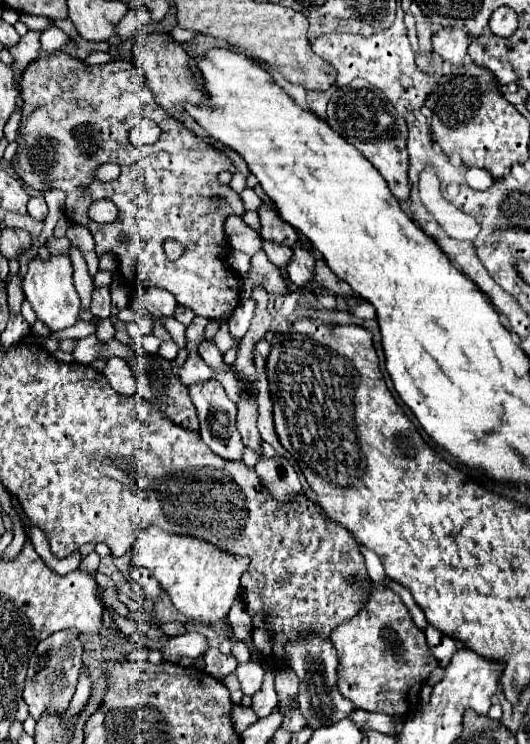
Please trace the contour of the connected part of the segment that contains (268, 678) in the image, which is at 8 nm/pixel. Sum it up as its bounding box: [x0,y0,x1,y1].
[252,672,278,718]

